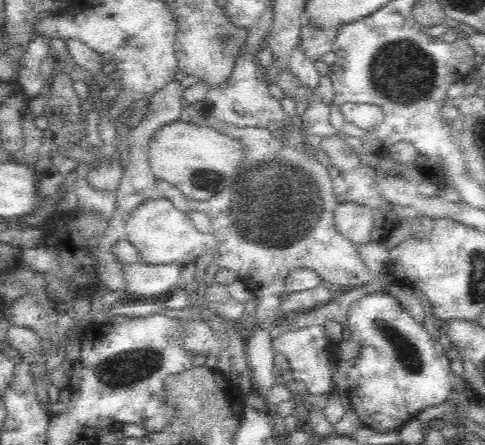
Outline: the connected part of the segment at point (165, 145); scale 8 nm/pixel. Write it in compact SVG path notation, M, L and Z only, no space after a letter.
M178 119L156 130L150 139L147 155L157 180L176 187L188 198L205 201L232 184L243 154L243 146L235 138L216 132L209 124L195 125Z

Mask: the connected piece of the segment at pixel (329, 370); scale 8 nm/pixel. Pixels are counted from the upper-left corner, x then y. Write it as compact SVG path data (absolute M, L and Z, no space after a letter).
M312 325L304 328L292 328L284 330L278 337L273 339L274 352L285 354L288 359L291 375L289 378L304 384L307 393L319 396L328 396L332 390L333 368L342 366L336 350L337 344L332 344L324 333L324 326Z

